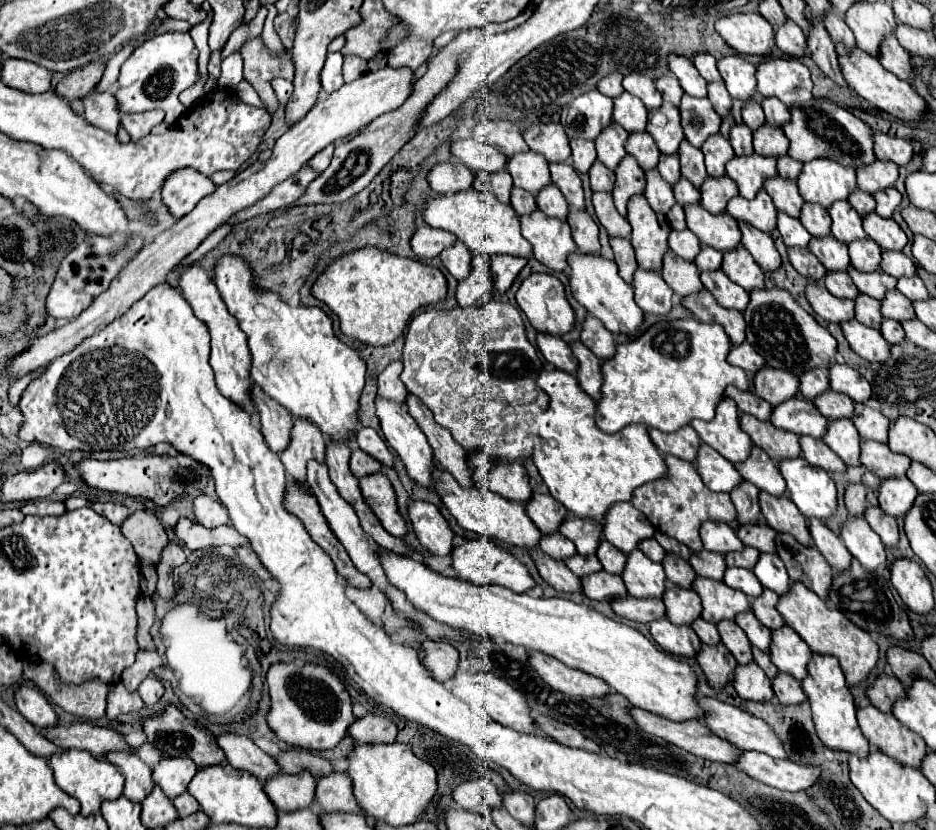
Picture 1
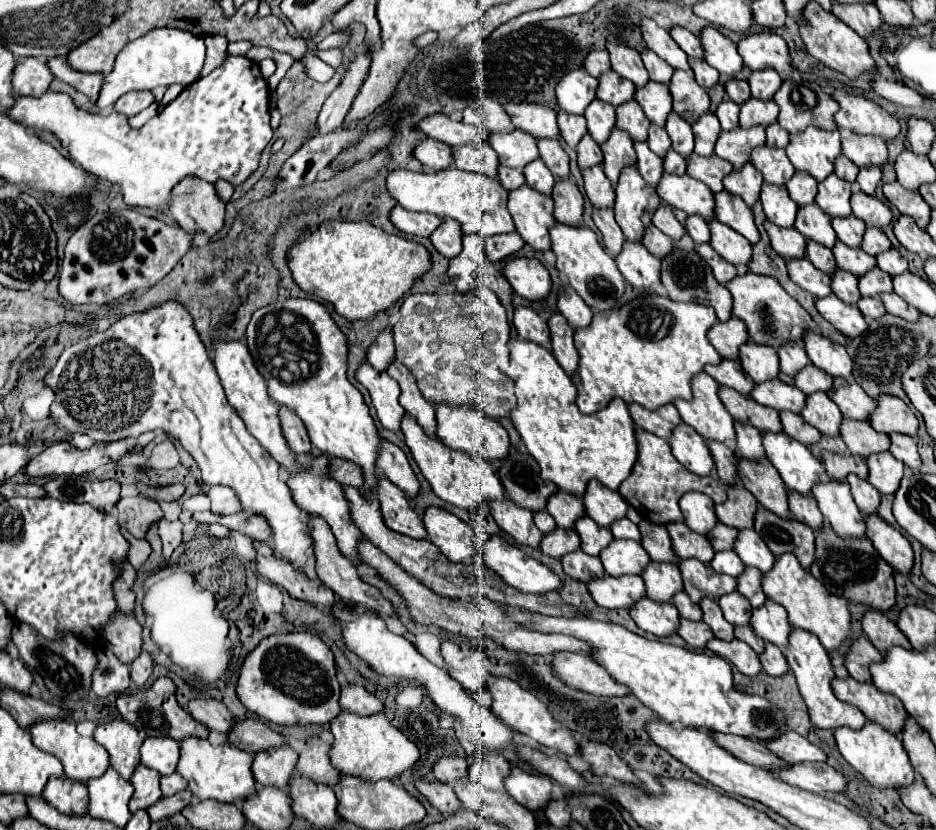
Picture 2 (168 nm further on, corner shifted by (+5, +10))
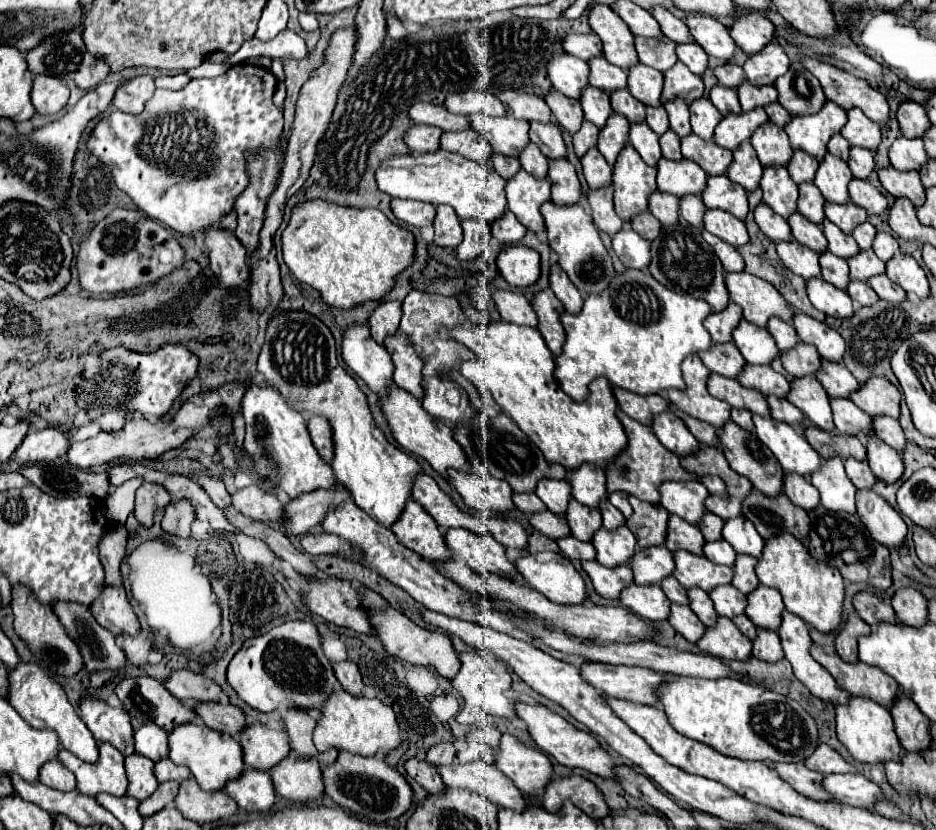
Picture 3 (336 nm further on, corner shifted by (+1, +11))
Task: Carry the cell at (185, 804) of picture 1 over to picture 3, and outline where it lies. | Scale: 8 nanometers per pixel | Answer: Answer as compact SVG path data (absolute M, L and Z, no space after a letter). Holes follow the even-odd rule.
M161 759L161 761L155 763L155 777L157 777L159 783L171 781L171 779L183 781L183 779L191 777L191 771L189 771L189 767L177 765L177 763L173 763L171 759Z

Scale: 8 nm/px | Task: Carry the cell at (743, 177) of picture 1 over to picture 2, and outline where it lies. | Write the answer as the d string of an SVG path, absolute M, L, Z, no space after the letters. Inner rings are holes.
M735 128L733 132L721 132L715 154L723 160L729 160L735 170L741 170L749 162L755 148L765 146L765 128Z

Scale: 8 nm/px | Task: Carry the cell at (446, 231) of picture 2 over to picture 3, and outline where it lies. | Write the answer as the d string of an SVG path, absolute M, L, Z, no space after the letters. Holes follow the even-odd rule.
M437 205L435 207L433 229L435 229L433 243L439 247L455 249L457 243L461 243L461 239L463 239L463 229L459 223L459 217L449 205Z

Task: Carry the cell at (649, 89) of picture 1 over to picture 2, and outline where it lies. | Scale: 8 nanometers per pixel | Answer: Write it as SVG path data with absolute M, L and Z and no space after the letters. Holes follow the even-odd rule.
M609 38L607 50L611 54L611 68L619 76L631 80L637 88L643 88L649 82L647 70L641 62L641 54L637 50L631 50L625 44L619 44L615 38Z

